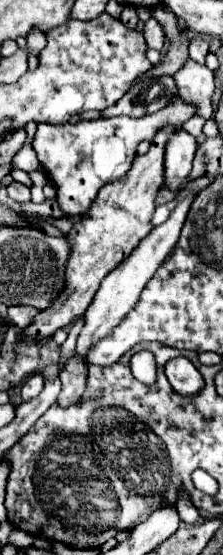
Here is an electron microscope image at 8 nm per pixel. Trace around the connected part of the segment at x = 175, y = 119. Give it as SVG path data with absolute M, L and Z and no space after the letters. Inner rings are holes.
M174 98L166 108L156 114L146 114L142 118L98 118L98 120L80 120L76 124L38 124L38 132L34 136L34 150L42 168L48 172L48 178L56 184L56 198L60 208L68 216L80 216L90 208L90 202L98 196L98 190L106 182L114 182L122 178L136 156L136 146L140 142L150 142L158 130L166 126L180 128L186 120L194 116L198 110L196 104Z

